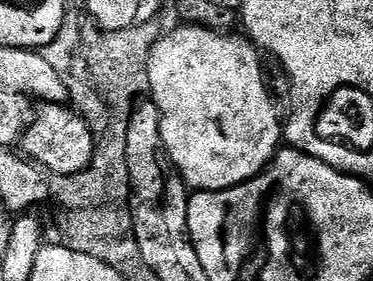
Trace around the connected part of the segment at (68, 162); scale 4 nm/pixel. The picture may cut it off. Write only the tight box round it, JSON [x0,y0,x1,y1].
[22,104,97,178]

